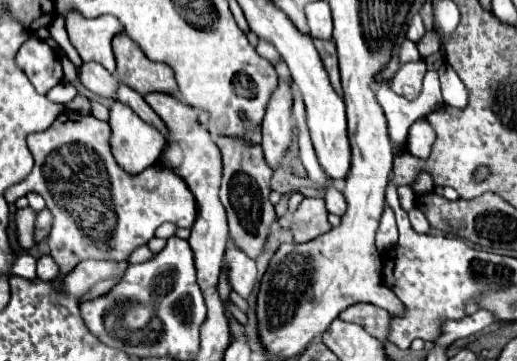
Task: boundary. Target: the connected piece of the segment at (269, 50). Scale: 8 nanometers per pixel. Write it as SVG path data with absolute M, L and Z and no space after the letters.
M260 41L260 43L256 45L256 51L258 51L258 55L262 55L264 59L268 59L272 65L279 61L279 53L272 44L266 43L266 41Z

